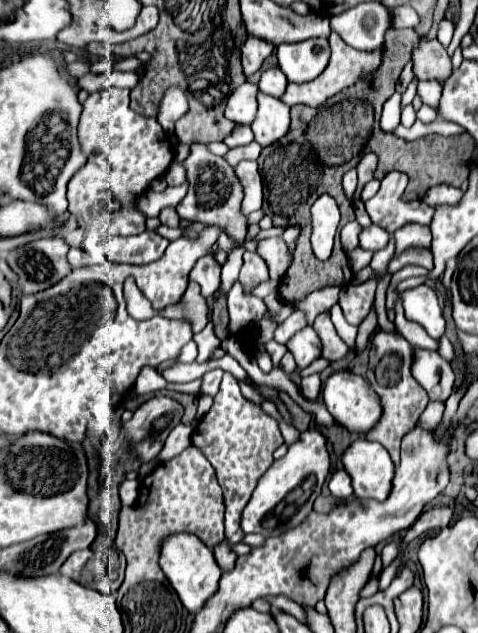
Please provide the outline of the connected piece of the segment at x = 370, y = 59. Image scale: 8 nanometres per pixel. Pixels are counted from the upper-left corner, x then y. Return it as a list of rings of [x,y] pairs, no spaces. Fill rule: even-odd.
[[[331,32],[329,36],[329,44],[331,44],[331,60],[329,60],[329,66],[323,70],[321,76],[317,76],[315,80],[311,82],[305,82],[305,84],[289,84],[287,86],[287,92],[283,94],[283,102],[293,106],[293,104],[307,104],[307,106],[321,106],[327,98],[335,96],[337,92],[341,92],[343,88],[349,88],[349,86],[355,86],[357,82],[373,82],[375,80],[375,74],[383,62],[383,48],[379,50],[371,50],[371,52],[363,52],[363,50],[355,50],[353,46],[347,46],[343,42],[343,38],[335,32]]]

